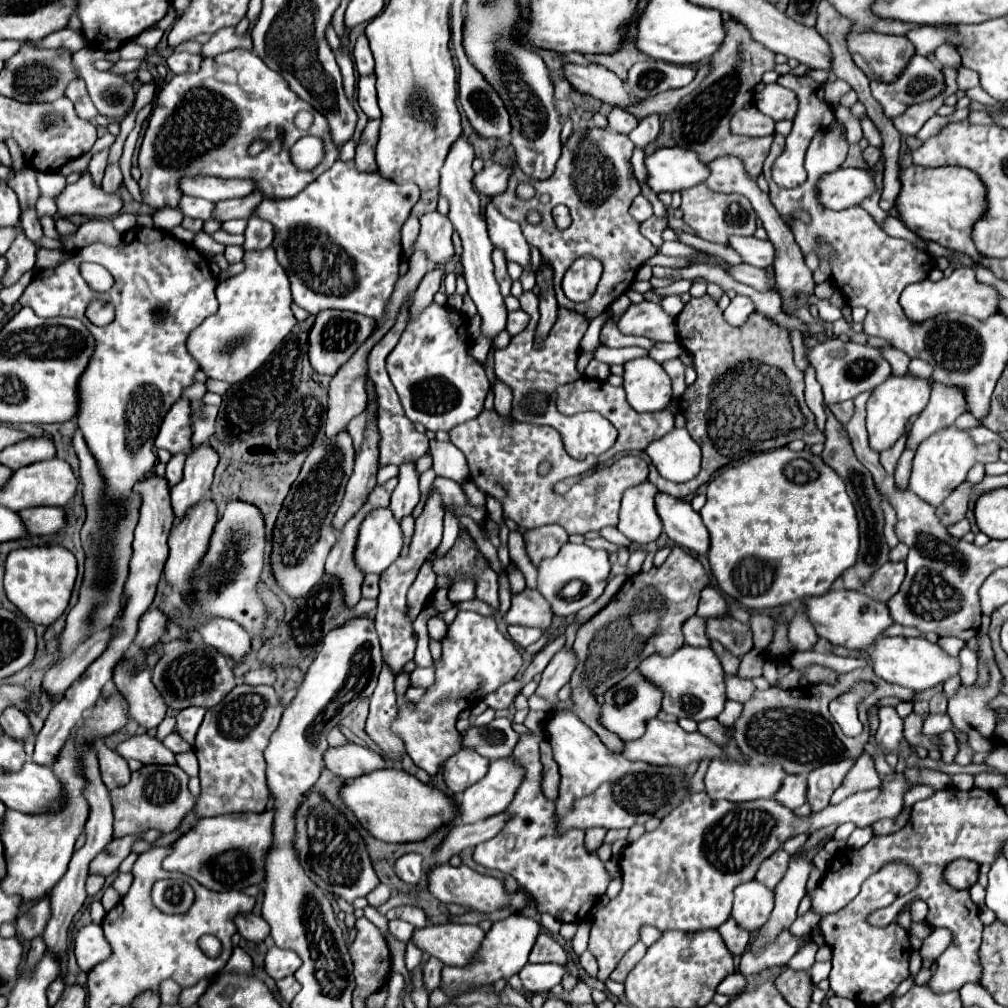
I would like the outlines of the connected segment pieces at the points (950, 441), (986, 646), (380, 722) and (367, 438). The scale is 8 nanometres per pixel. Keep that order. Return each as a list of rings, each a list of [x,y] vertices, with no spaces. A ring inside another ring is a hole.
[[[954,425],[940,429],[918,445],[908,489],[912,489],[920,499],[928,501],[932,507],[938,507],[942,503],[942,499],[946,499],[960,483],[964,483],[970,467],[974,467],[976,463],[998,461],[998,449],[1000,449],[998,443],[976,445],[964,429],[958,429]]]
[[[978,633],[976,635],[978,639],[978,655],[980,659],[986,663],[988,667],[988,673],[990,673],[990,681],[988,685],[984,687],[978,687],[978,685],[960,685],[958,691],[954,693],[954,697],[948,701],[948,715],[954,723],[954,727],[966,735],[966,741],[964,745],[968,745],[974,753],[988,753],[992,749],[992,737],[994,737],[994,727],[996,727],[996,715],[992,709],[988,709],[988,701],[994,699],[1000,691],[1000,683],[1002,683],[1002,675],[996,667],[996,661],[994,661],[994,651],[992,651],[992,645],[990,645],[990,637],[984,635],[984,633]]]
[[[384,665],[378,679],[378,687],[370,699],[366,733],[380,747],[390,767],[400,765],[402,757],[406,755],[404,741],[392,731],[392,723],[396,717],[398,717],[398,707],[396,707],[396,693],[394,693],[394,675]]]
[[[374,399],[366,407],[368,419],[366,419],[366,429],[364,429],[364,441],[356,453],[356,465],[354,465],[352,477],[348,479],[346,495],[344,495],[342,505],[336,511],[336,517],[332,521],[336,531],[340,531],[344,527],[344,523],[366,503],[368,495],[376,487],[378,453],[380,453],[380,447],[378,447],[380,433],[376,427],[376,411],[378,411],[378,399]]]

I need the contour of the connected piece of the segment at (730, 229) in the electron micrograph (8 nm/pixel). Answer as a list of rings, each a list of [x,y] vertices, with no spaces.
[[[704,185],[688,187],[680,193],[682,193],[680,209],[684,211],[682,219],[698,237],[712,241],[712,243],[728,245],[728,239],[732,235],[742,235],[742,237],[754,235],[756,213],[754,213],[754,209],[746,197],[742,197],[742,195],[716,195],[714,191],[708,191]]]

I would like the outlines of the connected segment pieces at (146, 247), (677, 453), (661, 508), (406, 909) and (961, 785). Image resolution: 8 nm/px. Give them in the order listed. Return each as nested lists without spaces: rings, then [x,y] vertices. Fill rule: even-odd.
[[[134,227],[124,233],[124,239],[118,247],[92,243],[88,247],[82,247],[76,257],[64,261],[54,271],[40,271],[20,297],[20,303],[32,307],[38,317],[56,315],[80,319],[96,337],[96,353],[88,365],[88,371],[84,371],[80,379],[80,415],[76,417],[76,421],[80,431],[84,433],[90,453],[96,457],[100,475],[104,479],[104,503],[114,503],[114,509],[118,509],[118,503],[128,505],[128,501],[134,499],[134,485],[154,471],[156,455],[152,447],[158,435],[158,427],[172,403],[180,399],[182,389],[194,383],[194,373],[198,371],[194,359],[188,355],[186,339],[192,329],[196,329],[206,317],[216,313],[216,285],[218,281],[212,275],[206,259],[192,245],[180,243],[170,233],[160,229]],[[82,261],[104,265],[114,277],[114,287],[106,293],[96,293],[94,289],[90,289],[78,271],[78,265]],[[100,297],[116,311],[114,321],[104,327],[92,325],[84,315],[86,307]]]
[[[674,429],[650,443],[646,453],[658,473],[674,483],[690,481],[700,471],[700,447],[686,429]]]
[[[658,493],[656,497],[656,511],[664,523],[666,535],[676,541],[678,545],[706,555],[710,549],[710,535],[704,527],[700,515],[692,509],[690,503],[682,499],[672,499],[670,495]]]
[[[402,905],[402,907],[394,907],[386,913],[388,919],[402,919],[402,921],[408,921],[412,923],[416,929],[422,929],[428,925],[428,919],[424,915],[424,911],[416,905]]]
[[[968,773],[955,774],[951,777],[951,785],[960,790],[974,787],[974,776]]]

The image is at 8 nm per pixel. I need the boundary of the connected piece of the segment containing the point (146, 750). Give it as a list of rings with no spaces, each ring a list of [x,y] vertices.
[[[134,735],[126,741],[122,741],[118,745],[118,753],[124,759],[138,759],[140,763],[148,765],[172,765],[176,763],[176,757],[172,755],[172,751],[164,749],[162,743],[156,737],[148,737],[148,735]]]

